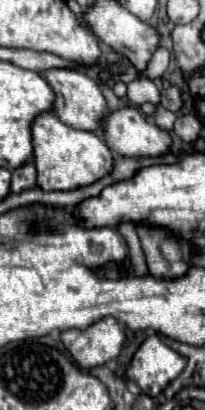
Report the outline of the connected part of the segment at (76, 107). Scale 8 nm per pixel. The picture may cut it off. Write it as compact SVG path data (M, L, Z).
M49 68L43 70L41 76L49 82L53 94L55 94L55 102L53 102L53 112L57 114L57 118L73 128L81 128L81 130L97 130L101 124L101 118L107 112L107 104L105 98L97 86L97 82L83 70L61 70L61 68Z

